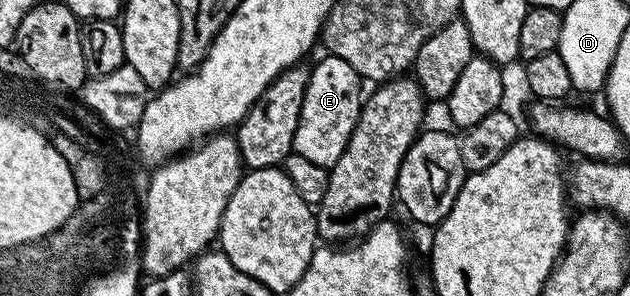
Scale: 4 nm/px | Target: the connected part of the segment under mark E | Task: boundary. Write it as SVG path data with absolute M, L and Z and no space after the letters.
M326 53L317 63L312 63L307 92L303 96L303 108L299 112L299 128L295 128L293 153L312 160L326 168L331 168L343 156L343 148L347 148L347 140L351 140L351 132L355 132L355 124L361 115L363 93L361 75L347 64L347 60L339 60L339 56Z

